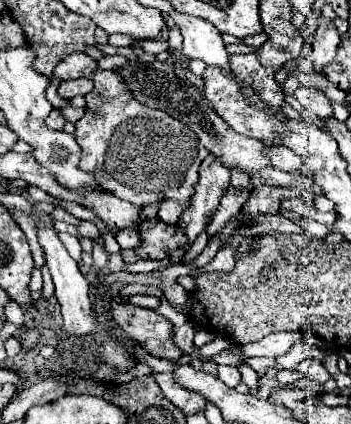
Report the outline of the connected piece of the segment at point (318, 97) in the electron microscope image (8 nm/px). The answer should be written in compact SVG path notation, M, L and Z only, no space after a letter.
M300 86L300 88L294 92L294 98L296 98L304 108L308 108L310 112L314 112L314 114L320 116L320 118L332 116L330 100L326 98L324 92L320 92L320 90L316 90L316 88Z

